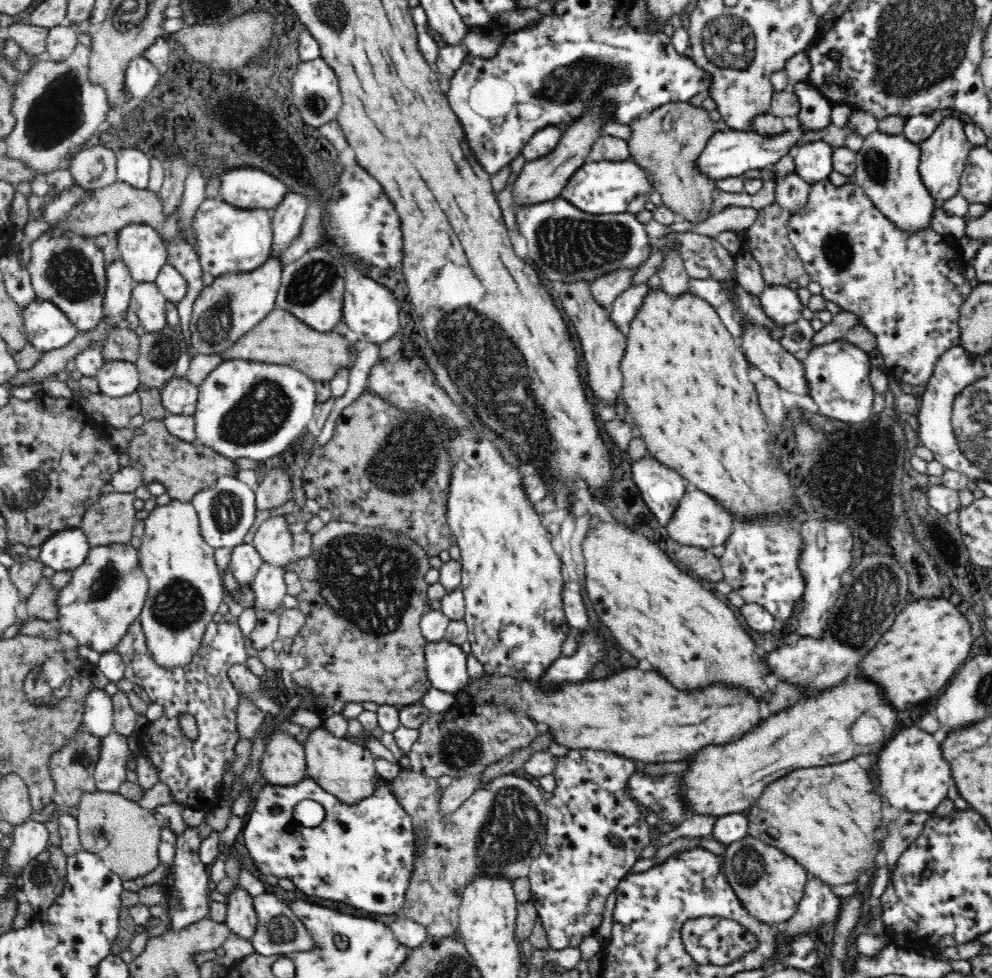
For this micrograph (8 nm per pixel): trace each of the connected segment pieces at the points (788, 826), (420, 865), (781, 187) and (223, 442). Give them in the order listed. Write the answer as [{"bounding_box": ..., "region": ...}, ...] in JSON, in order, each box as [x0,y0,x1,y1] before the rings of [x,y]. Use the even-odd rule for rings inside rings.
[{"bounding_box":[747,760,887,887],"region":[[[854,760],[830,766],[792,770],[784,778],[764,788],[762,796],[747,810],[749,834],[765,844],[782,850],[798,861],[807,872],[818,876],[832,887],[856,885],[860,878],[866,878],[868,883],[872,882],[877,878],[878,854],[883,850],[882,840],[878,840],[876,834],[884,830],[880,834],[882,838],[886,838],[887,828],[884,825],[882,798],[870,792],[874,792],[871,777]]]},{"bounding_box":[387,769,546,939],"region":[[[402,769],[399,772],[399,775],[388,782],[387,789],[388,792],[396,799],[396,803],[398,803],[400,807],[404,808],[408,817],[410,817],[413,831],[422,831],[422,833],[424,833],[422,842],[421,840],[415,840],[415,857],[413,858],[414,870],[412,870],[412,876],[410,876],[410,880],[408,880],[408,888],[406,888],[406,892],[403,894],[403,903],[398,915],[401,915],[401,918],[417,922],[420,926],[426,929],[426,932],[430,936],[434,936],[438,939],[450,937],[451,934],[456,932],[459,927],[458,910],[462,900],[462,895],[464,890],[473,882],[474,879],[478,879],[479,877],[488,877],[490,879],[500,878],[514,882],[515,879],[526,876],[528,877],[531,870],[531,862],[542,853],[542,848],[544,847],[544,844],[546,844],[546,802],[542,799],[542,792],[540,792],[539,788],[532,785],[532,783],[530,783],[530,779],[521,773],[501,775],[496,778],[492,778],[486,783],[482,783],[480,788],[477,788],[474,794],[467,799],[467,802],[464,802],[455,812],[452,812],[452,814],[448,814],[448,816],[445,817],[444,815],[440,815],[439,811],[439,798],[442,790],[439,790],[437,786],[437,779],[418,774],[411,769]]]},{"bounding_box":[775,171,811,213],"region":[[[796,171],[786,173],[775,180],[775,202],[784,210],[795,213],[809,198],[811,184]]]},{"bounding_box":[194,359,314,462],"region":[[[241,359],[223,361],[197,386],[194,443],[212,448],[232,461],[249,458],[264,462],[284,454],[314,421],[314,383],[289,367]]]}]

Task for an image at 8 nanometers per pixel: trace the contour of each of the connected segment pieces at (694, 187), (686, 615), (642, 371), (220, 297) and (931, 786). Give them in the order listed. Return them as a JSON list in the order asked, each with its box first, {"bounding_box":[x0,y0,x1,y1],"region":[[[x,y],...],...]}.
[{"bounding_box":[627,101,716,224],"region":[[[678,101],[662,105],[628,125],[632,128],[632,136],[627,139],[632,160],[643,168],[651,186],[660,194],[662,205],[692,224],[704,222],[713,215],[716,180],[697,167],[700,154],[715,132],[715,124],[704,105]]]},{"bounding_box":[580,515,770,697],"region":[[[590,515],[580,548],[584,561],[581,587],[586,590],[598,620],[624,650],[638,660],[646,658],[654,669],[680,689],[697,689],[720,681],[746,687],[758,697],[764,696],[766,684],[760,676],[770,672],[761,662],[761,656],[754,650],[754,641],[742,629],[736,614],[729,605],[714,597],[714,593],[704,589],[698,580],[676,566],[658,546],[654,546],[654,542],[617,519],[604,520]]]},{"bounding_box":[620,280,801,519],"region":[[[652,280],[652,283],[644,293],[641,305],[637,308],[636,314],[632,322],[630,322],[630,330],[625,335],[626,350],[624,350],[624,356],[620,360],[622,374],[624,374],[623,403],[626,404],[627,413],[630,414],[632,422],[640,430],[641,439],[648,444],[647,449],[655,460],[658,460],[667,468],[678,472],[688,482],[690,488],[702,490],[720,501],[726,509],[732,511],[732,515],[736,519],[755,517],[756,515],[765,515],[766,513],[789,513],[796,507],[801,507],[792,496],[792,488],[788,486],[788,478],[784,474],[780,474],[780,470],[774,464],[772,466],[768,464],[770,462],[770,454],[766,454],[768,452],[766,446],[768,446],[768,440],[770,440],[772,432],[769,424],[764,420],[764,413],[760,411],[755,384],[748,379],[752,365],[745,354],[740,352],[740,350],[736,350],[734,337],[722,323],[722,319],[718,316],[716,309],[710,305],[710,302],[694,294],[694,291],[690,291],[690,289],[674,297],[674,295],[664,291],[655,280]]]},{"bounding_box":[188,254,282,355],"region":[[[270,254],[254,270],[219,274],[213,278],[210,285],[203,286],[192,303],[190,313],[188,326],[191,347],[203,354],[217,355],[222,350],[234,346],[234,342],[238,342],[242,334],[254,329],[271,310],[275,309],[282,271],[280,255]]]},{"bounding_box":[876,724,952,813],"region":[[[914,724],[892,736],[892,740],[880,750],[876,764],[876,776],[882,790],[880,796],[884,796],[892,806],[903,812],[932,813],[946,798],[952,782],[950,764],[946,762],[940,744],[934,740],[934,735],[924,732]]]}]

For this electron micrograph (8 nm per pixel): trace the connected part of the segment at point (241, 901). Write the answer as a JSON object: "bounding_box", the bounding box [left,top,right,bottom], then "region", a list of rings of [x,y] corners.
{"bounding_box":[223,883,257,940],"region":[[[237,883],[225,897],[226,916],[223,921],[230,927],[231,932],[251,940],[257,925],[254,896]]]}

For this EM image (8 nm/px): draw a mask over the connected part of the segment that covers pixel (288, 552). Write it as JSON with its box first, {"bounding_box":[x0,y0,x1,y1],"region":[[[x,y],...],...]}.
{"bounding_box":[251,513,296,570],"region":[[[282,513],[277,517],[266,519],[256,530],[251,543],[251,545],[258,551],[259,557],[264,563],[284,570],[286,570],[291,561],[296,560],[296,556],[292,548],[293,537],[288,533],[286,525],[287,524],[282,518]]]}

